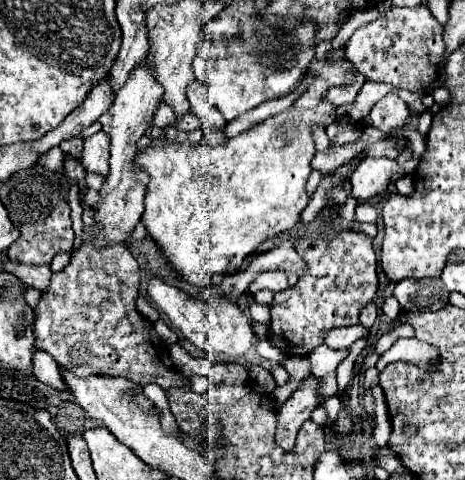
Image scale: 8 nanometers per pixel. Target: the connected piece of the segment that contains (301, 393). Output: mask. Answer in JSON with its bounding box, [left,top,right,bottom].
[275,373,325,453]

